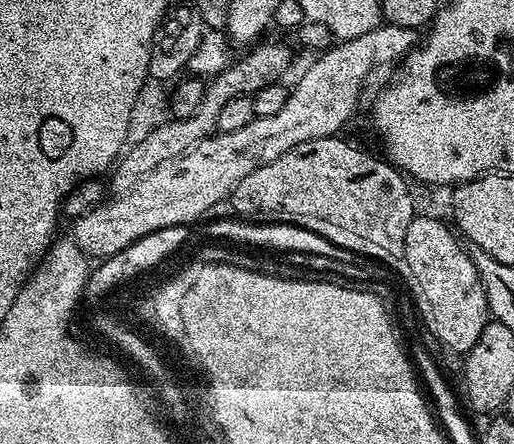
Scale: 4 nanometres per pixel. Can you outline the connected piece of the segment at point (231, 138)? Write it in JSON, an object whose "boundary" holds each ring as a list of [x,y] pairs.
{"boundary":[[[388,23],[379,24],[376,30],[368,30],[368,34],[360,34],[360,38],[351,40],[339,40],[331,43],[306,69],[298,80],[298,85],[290,88],[288,102],[284,102],[283,108],[277,114],[267,116],[255,116],[248,126],[231,132],[218,132],[209,136],[207,140],[201,140],[192,151],[185,152],[180,158],[172,158],[172,162],[164,162],[148,174],[148,178],[141,180],[132,190],[115,195],[114,200],[106,200],[95,208],[90,208],[74,224],[72,239],[81,252],[87,257],[105,258],[119,254],[128,246],[132,246],[145,235],[153,231],[162,230],[165,227],[180,227],[182,225],[193,225],[193,220],[198,220],[209,208],[214,208],[218,203],[225,201],[240,186],[243,178],[248,178],[252,170],[260,170],[268,162],[276,162],[280,154],[292,150],[292,146],[300,146],[300,142],[308,142],[316,138],[339,135],[342,127],[354,116],[358,108],[358,99],[362,96],[362,87],[366,79],[373,74],[377,68],[385,64],[397,65],[405,60],[407,54],[420,43],[420,32],[417,28],[401,28]]]}

